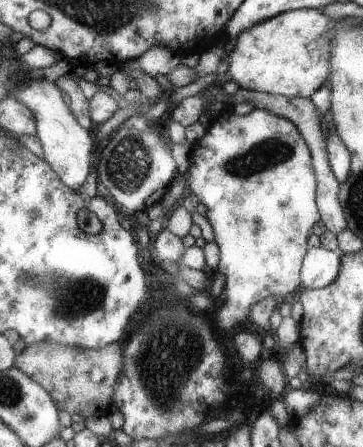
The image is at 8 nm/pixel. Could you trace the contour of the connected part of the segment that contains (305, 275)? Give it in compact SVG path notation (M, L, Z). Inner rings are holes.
M309 248L300 272L301 283L306 289L321 289L329 286L333 280L337 280L341 272L341 256L339 250Z

